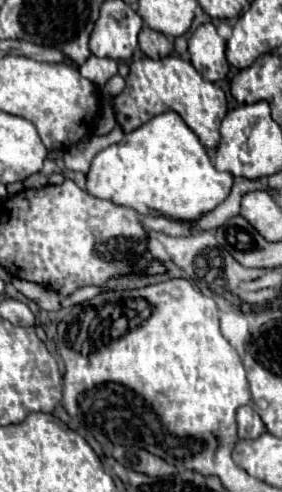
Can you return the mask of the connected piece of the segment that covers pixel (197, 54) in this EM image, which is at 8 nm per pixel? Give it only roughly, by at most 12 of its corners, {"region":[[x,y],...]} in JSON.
{"region":[[201,24],[189,38],[191,64],[209,82],[229,72],[225,40]]}

